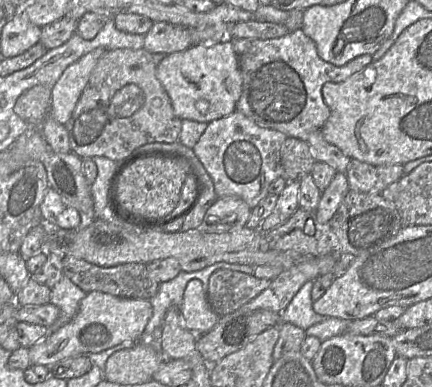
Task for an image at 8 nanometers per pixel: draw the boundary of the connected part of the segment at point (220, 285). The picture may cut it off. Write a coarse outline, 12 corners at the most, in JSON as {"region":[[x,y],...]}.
{"region":[[219,269],[208,281],[211,308],[223,316],[271,283]]}

